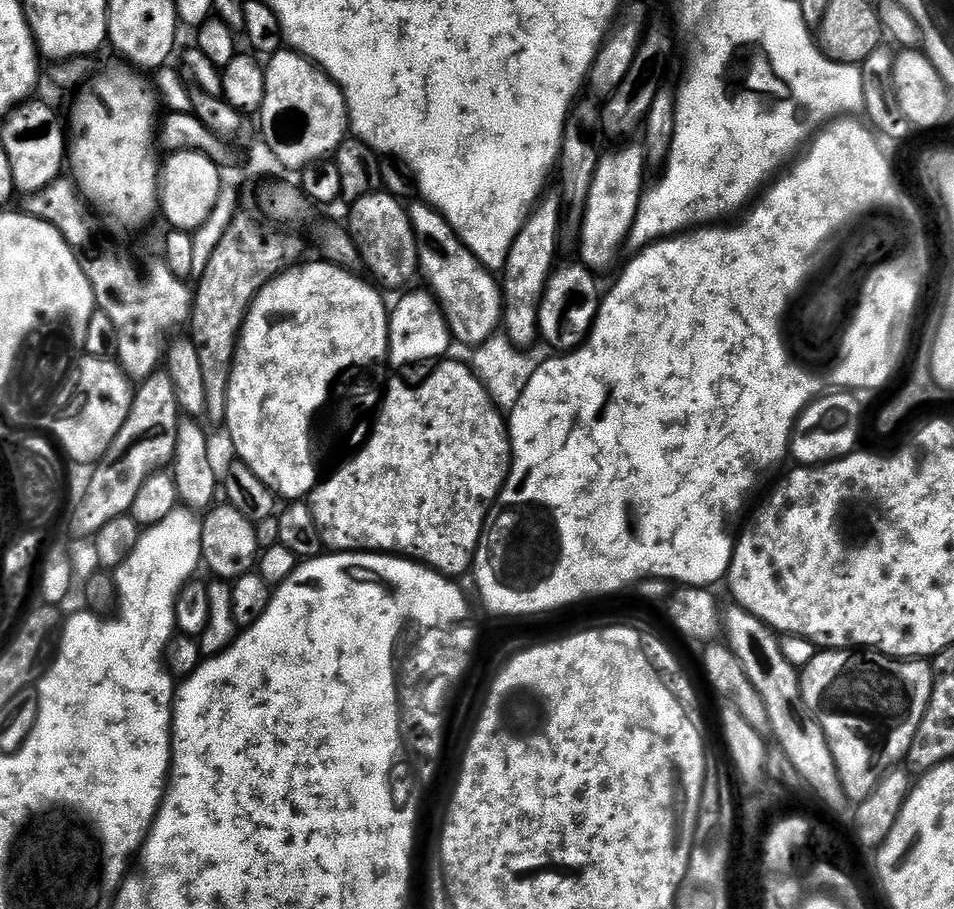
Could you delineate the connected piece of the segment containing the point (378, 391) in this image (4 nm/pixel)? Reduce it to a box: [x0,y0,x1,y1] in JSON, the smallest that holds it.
[308,360,388,474]

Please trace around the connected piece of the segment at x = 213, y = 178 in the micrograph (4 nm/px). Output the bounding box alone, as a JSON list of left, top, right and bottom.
[158,150,222,233]

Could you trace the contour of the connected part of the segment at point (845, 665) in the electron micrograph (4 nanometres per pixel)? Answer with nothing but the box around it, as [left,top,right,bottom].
[800,650,934,801]

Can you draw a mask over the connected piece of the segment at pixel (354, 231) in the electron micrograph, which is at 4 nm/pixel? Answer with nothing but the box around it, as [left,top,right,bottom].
[346,190,420,288]

